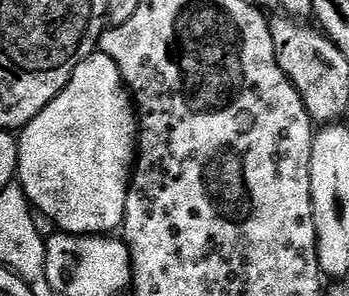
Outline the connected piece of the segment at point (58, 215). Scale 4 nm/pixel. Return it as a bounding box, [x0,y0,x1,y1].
[17,50,137,236]

